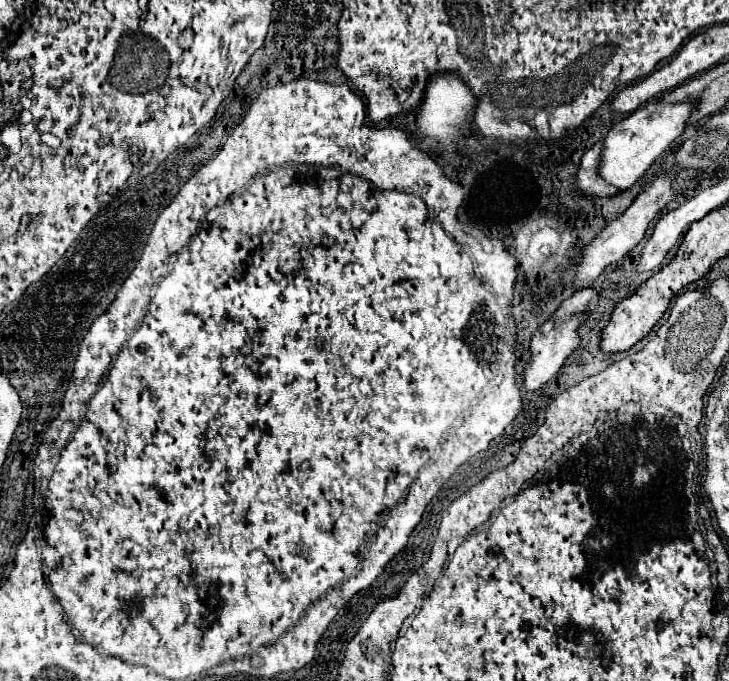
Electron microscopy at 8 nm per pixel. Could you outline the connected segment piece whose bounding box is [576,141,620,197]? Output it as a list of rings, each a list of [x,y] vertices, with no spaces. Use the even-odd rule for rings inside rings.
[[[598,141],[596,145],[592,145],[592,149],[588,149],[582,157],[582,163],[580,163],[580,169],[578,169],[578,177],[576,177],[576,183],[578,183],[578,189],[588,193],[588,195],[598,195],[598,197],[612,197],[616,193],[620,193],[620,189],[616,189],[614,185],[606,183],[600,175],[598,175],[598,169],[600,169],[600,159],[602,159],[602,149],[604,149],[604,143]]]

